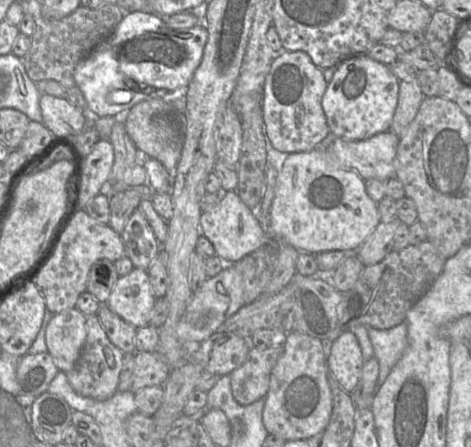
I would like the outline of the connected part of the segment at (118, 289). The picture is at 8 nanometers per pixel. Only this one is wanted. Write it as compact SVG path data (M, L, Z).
M134 267L128 274L119 276L105 304L138 329L148 325L155 300L147 270Z

